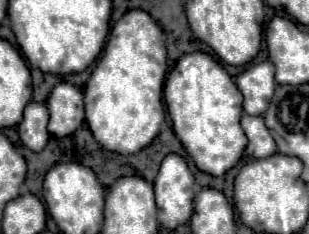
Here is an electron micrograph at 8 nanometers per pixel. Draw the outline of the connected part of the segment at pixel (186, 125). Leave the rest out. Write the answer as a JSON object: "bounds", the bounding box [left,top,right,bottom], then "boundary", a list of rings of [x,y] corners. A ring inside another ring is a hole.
{"bounds":[164,51,248,177],"boundary":[[[202,51],[182,55],[166,79],[164,101],[176,137],[200,171],[222,177],[240,161],[248,143],[240,127],[242,97],[232,77],[214,57]]]}

